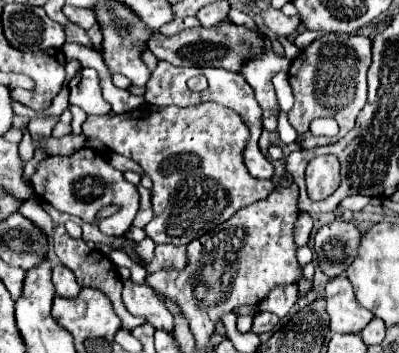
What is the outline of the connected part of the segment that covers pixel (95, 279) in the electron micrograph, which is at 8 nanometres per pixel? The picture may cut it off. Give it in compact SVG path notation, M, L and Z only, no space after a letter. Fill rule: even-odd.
M58 226L58 228L54 230L52 240L54 240L54 254L58 256L58 260L60 260L66 268L70 268L70 270L76 274L80 286L96 288L96 290L104 292L104 294L110 298L116 316L122 320L122 326L124 326L122 330L130 330L130 328L134 328L134 326L146 324L144 318L134 316L134 314L130 314L130 312L126 310L126 306L124 306L124 302L122 302L122 298L120 298L120 294L122 294L122 280L120 280L120 274L118 274L116 266L110 262L110 258L106 258L106 256L104 256L100 250L96 250L96 248L88 248L82 238L80 238L80 240L74 240L74 238L66 232L64 226Z

